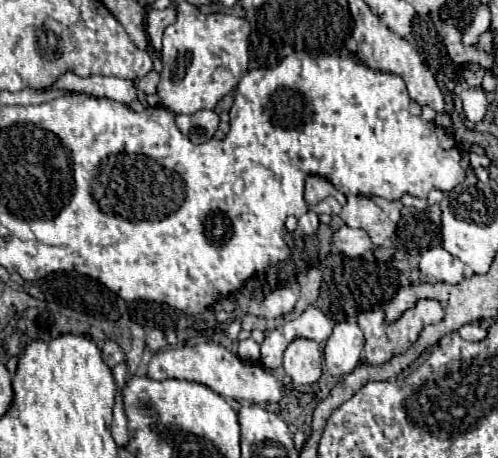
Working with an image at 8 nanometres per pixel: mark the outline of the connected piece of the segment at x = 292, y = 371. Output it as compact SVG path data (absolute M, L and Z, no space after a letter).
M307 338L293 340L283 356L285 374L297 384L313 384L323 370L323 356L319 344Z

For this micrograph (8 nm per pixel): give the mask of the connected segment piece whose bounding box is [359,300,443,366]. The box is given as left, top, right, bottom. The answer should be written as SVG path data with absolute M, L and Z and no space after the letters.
M421 300L417 302L417 306L413 310L407 310L397 322L393 322L393 326L385 326L383 322L383 312L361 312L359 314L359 328L365 334L365 362L369 364L381 364L387 362L393 354L399 354L401 350L407 350L419 336L421 328L433 322L439 322L443 318L443 308L439 302L433 300Z

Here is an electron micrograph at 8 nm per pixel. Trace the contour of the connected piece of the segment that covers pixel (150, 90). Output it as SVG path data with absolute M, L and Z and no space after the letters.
M149 72L145 78L137 80L137 88L145 94L155 94L157 92L157 82L159 82L159 74L157 72Z

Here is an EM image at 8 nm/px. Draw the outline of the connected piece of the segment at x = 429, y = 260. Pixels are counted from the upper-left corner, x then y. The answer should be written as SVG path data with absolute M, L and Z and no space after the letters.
M443 248L427 250L419 260L419 270L425 278L445 284L459 284L465 278L465 264Z

